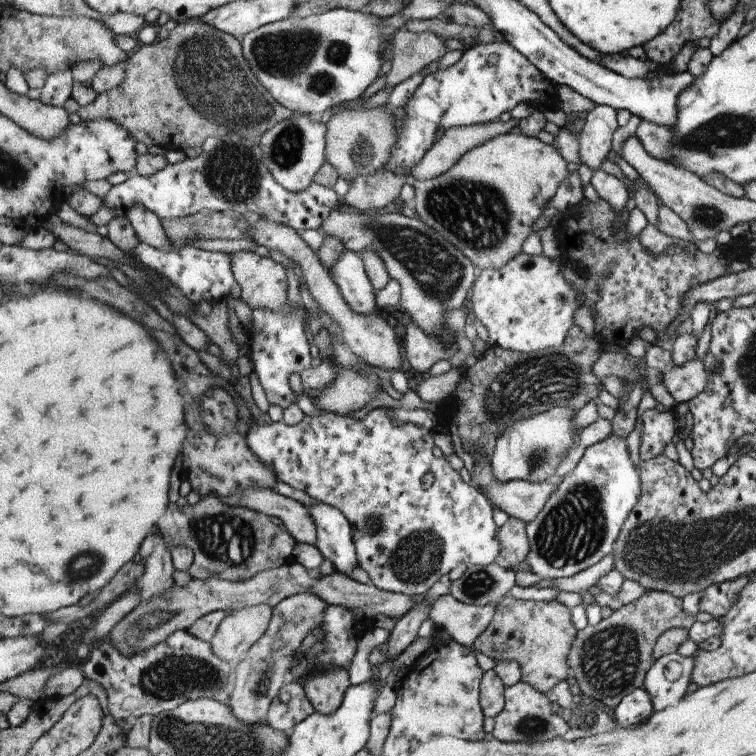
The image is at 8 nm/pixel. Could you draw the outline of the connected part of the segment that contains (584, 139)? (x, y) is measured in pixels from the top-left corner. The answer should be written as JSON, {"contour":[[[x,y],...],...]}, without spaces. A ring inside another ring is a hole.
{"contour":[[[595,106],[583,120],[579,130],[579,164],[595,170],[603,168],[607,154],[613,150],[611,140],[617,130],[617,110],[611,106]]]}

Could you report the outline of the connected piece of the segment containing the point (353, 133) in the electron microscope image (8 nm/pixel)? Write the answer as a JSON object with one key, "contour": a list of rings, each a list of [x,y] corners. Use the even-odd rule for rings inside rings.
{"contour":[[[389,104],[373,110],[347,110],[341,114],[337,112],[327,122],[327,126],[327,162],[339,170],[343,180],[353,182],[359,176],[375,176],[383,170],[389,170],[393,150],[399,142],[399,122]]]}

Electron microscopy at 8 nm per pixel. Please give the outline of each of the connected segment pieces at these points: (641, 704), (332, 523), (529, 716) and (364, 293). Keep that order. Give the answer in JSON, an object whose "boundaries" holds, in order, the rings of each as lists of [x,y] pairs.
{"boundaries":[[[[635,688],[627,696],[623,696],[621,702],[615,706],[613,718],[617,720],[619,726],[631,728],[631,726],[647,720],[651,716],[651,712],[653,712],[651,698],[647,696],[647,692],[643,688]]],[[[327,504],[313,506],[311,514],[319,528],[319,540],[315,546],[335,566],[335,570],[349,576],[357,566],[361,568],[349,518],[339,508]]],[[[519,682],[505,688],[505,706],[495,716],[493,736],[499,742],[545,742],[553,736],[563,738],[569,732],[569,724],[561,716],[553,716],[549,700],[539,690],[533,690],[529,684]]],[[[347,252],[341,256],[341,260],[331,270],[331,276],[357,314],[373,316],[377,312],[377,290],[367,274],[367,266],[361,254]]]]}

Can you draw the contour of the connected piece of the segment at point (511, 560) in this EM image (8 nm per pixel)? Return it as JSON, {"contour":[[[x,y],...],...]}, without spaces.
{"contour":[[[503,518],[499,528],[499,542],[501,556],[497,562],[507,570],[519,568],[519,564],[527,560],[527,552],[531,552],[531,546],[527,542],[527,524],[515,518]]]}

